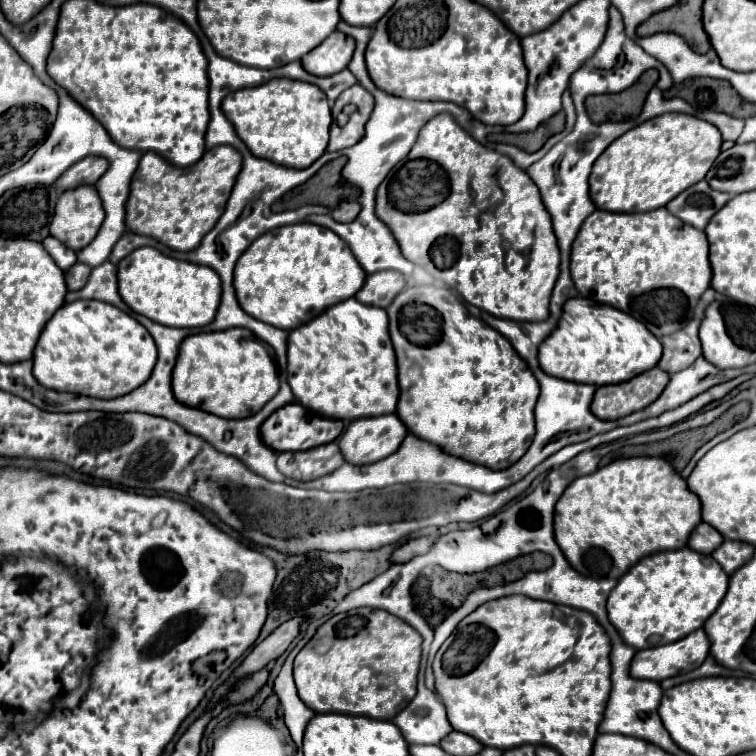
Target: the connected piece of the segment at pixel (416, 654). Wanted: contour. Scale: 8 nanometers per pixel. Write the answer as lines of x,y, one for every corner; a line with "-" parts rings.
376,608
332,616
294,660
300,700
316,714
340,712
392,720
416,696
422,636
404,620

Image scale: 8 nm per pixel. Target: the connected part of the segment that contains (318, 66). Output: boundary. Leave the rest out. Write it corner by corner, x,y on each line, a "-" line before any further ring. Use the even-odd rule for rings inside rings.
334,30
320,46
310,50
300,64
312,76
332,76
348,66
354,54
354,40
338,30

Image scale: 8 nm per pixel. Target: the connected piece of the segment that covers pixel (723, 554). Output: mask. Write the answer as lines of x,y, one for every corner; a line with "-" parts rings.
724,540
720,548
712,552
712,558
722,566
726,574
732,574
738,570
742,564
746,564
754,554
754,546
746,542
736,542
736,540

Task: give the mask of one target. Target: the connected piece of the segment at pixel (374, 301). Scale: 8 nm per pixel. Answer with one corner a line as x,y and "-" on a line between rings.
384,270
370,274
356,294
356,300
368,306
388,308
388,304
394,300
394,296
404,288
404,276
396,270

